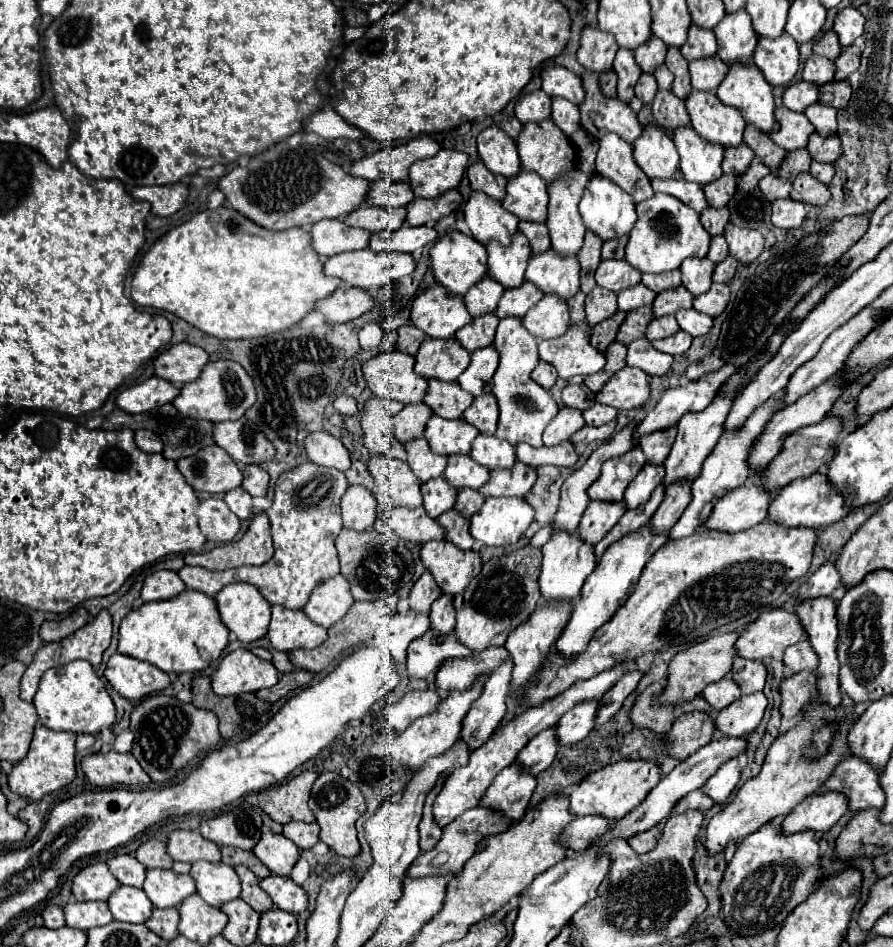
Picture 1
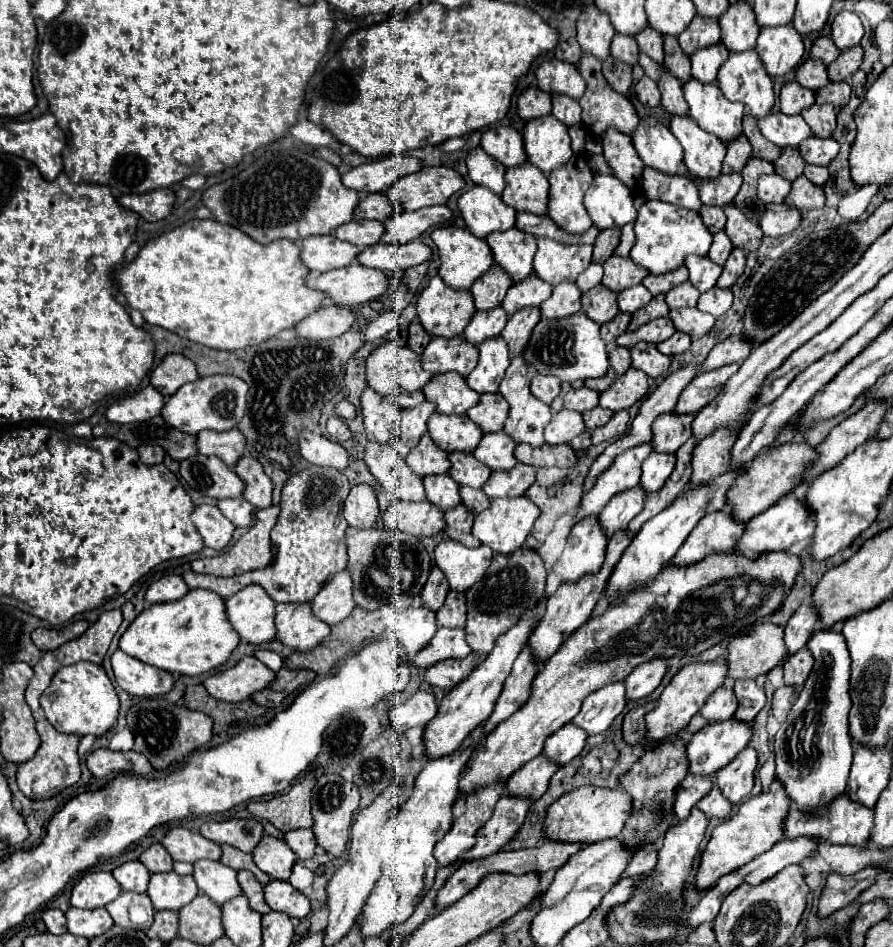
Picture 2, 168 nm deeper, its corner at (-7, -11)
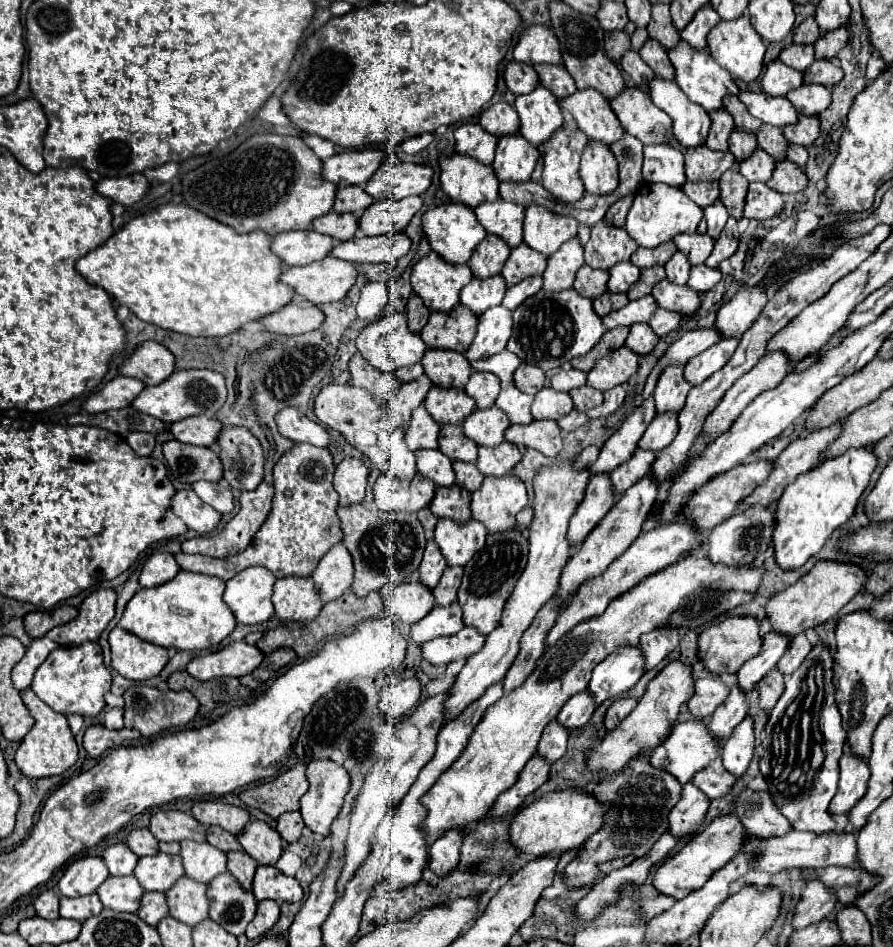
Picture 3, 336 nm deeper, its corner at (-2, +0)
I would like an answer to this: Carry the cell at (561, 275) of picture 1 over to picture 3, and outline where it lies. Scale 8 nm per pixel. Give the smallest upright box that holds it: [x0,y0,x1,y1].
[524,206,578,258]

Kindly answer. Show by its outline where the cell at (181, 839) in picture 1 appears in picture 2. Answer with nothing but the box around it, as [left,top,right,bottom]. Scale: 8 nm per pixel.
[163,827,221,863]

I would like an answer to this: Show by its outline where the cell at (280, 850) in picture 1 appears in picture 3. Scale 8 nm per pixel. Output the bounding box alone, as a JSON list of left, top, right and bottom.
[238,820,284,866]

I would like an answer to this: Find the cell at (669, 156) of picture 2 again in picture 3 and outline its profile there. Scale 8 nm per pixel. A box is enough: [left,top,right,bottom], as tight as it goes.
[610,88,672,146]

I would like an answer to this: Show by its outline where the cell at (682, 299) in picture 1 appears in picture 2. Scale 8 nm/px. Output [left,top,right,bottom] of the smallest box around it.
[665,281,699,309]

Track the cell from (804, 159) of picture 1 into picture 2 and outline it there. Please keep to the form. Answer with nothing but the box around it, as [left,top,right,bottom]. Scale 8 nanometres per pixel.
[773,149,805,181]

